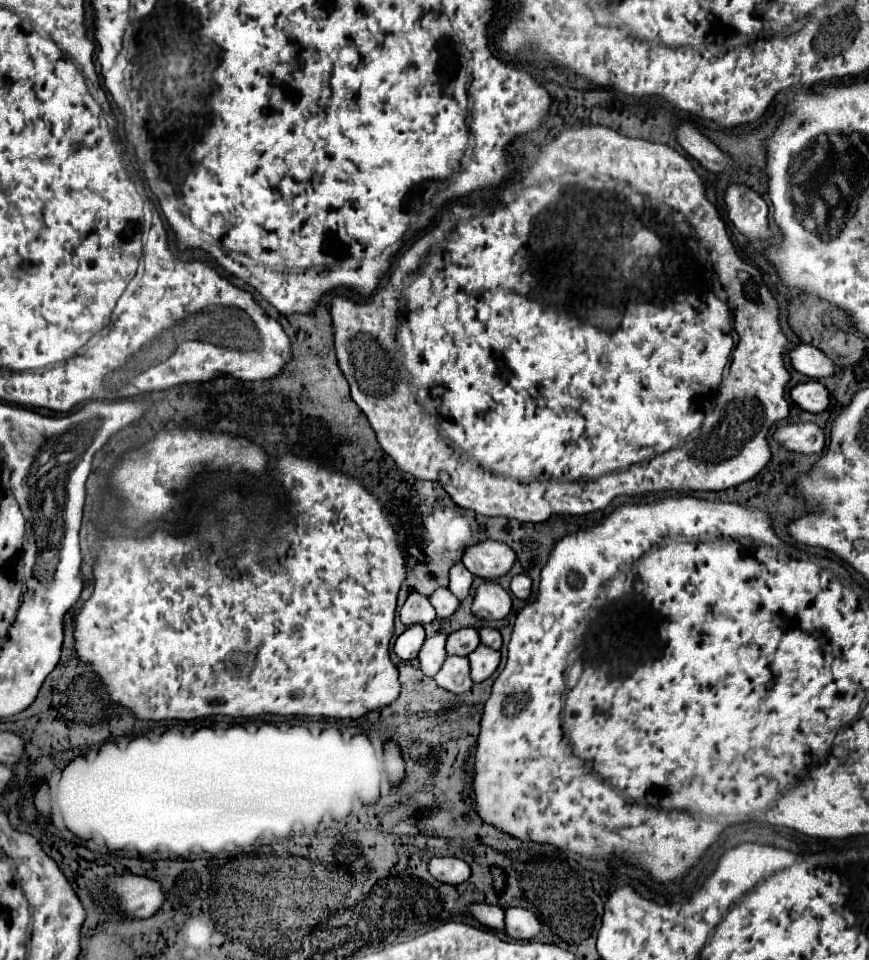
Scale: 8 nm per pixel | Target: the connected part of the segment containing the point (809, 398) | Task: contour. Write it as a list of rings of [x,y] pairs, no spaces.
[[[806,381],[806,383],[800,383],[800,385],[792,387],[790,389],[790,397],[804,411],[810,411],[810,413],[820,413],[830,403],[826,387],[822,383],[818,383],[818,381]]]

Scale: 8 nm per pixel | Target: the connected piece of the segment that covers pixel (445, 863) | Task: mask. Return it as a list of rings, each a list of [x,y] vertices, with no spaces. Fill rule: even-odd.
[[[432,857],[428,869],[434,879],[450,885],[464,883],[470,877],[470,865],[456,857]]]

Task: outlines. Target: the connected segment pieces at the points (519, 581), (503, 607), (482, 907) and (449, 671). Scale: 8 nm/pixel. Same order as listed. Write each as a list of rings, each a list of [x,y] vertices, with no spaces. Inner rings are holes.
[[[526,573],[512,577],[510,591],[512,591],[512,595],[514,595],[516,599],[522,599],[522,601],[526,601],[526,599],[530,597],[530,593],[532,593],[532,579],[530,579]]]
[[[484,581],[476,589],[474,603],[472,603],[472,613],[478,619],[498,621],[498,619],[508,617],[510,611],[512,611],[512,597],[496,581]]]
[[[470,903],[468,911],[474,915],[476,921],[480,921],[484,927],[504,931],[504,911],[498,905],[488,903]]]
[[[446,657],[442,669],[434,675],[434,681],[450,693],[466,693],[472,687],[468,657]]]

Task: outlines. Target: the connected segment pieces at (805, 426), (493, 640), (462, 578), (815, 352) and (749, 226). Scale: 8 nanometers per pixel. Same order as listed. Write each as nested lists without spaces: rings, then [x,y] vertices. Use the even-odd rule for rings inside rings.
[[[786,423],[780,425],[772,437],[786,447],[788,451],[796,451],[796,453],[822,453],[824,449],[824,433],[818,425],[814,423]]]
[[[484,627],[480,629],[480,641],[482,645],[486,647],[492,647],[492,649],[500,649],[502,647],[502,637],[496,629],[490,629],[490,627]]]
[[[456,563],[452,569],[450,569],[450,585],[448,589],[452,591],[452,595],[460,601],[464,601],[470,593],[470,587],[472,587],[472,579],[474,575],[462,565],[462,563]]]
[[[804,343],[796,345],[790,351],[790,359],[792,359],[792,367],[806,377],[820,379],[820,377],[828,377],[834,373],[832,361],[824,353],[820,353],[820,349],[812,345],[804,345]]]
[[[730,183],[724,191],[730,221],[746,235],[766,239],[768,231],[768,205],[766,201],[746,185]]]

